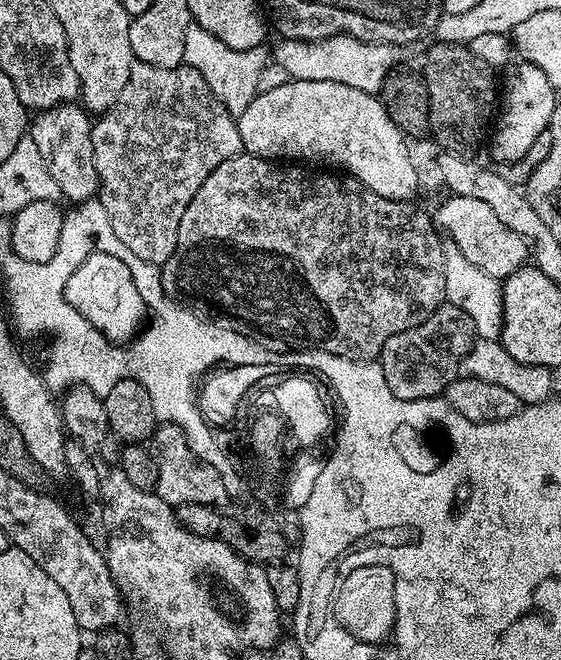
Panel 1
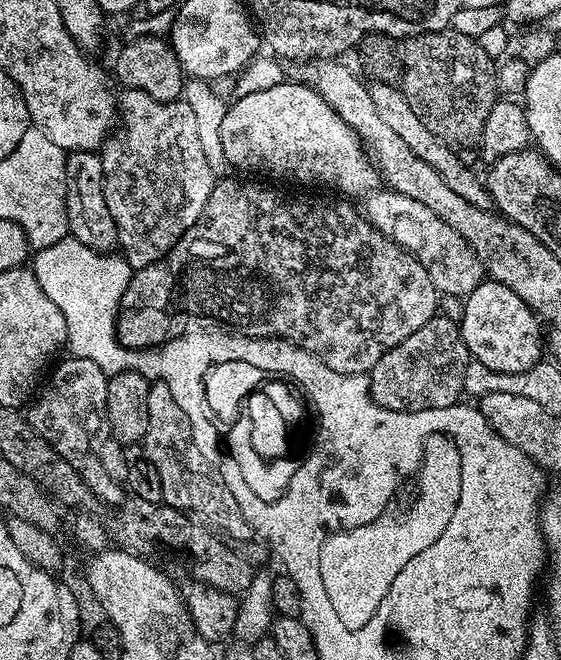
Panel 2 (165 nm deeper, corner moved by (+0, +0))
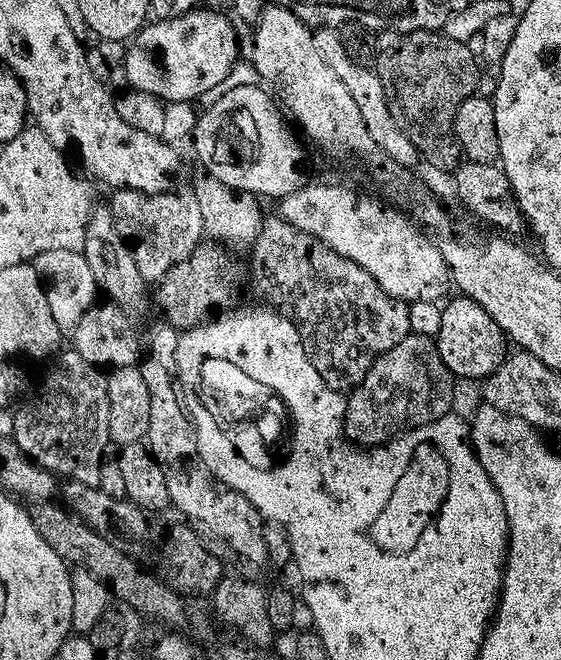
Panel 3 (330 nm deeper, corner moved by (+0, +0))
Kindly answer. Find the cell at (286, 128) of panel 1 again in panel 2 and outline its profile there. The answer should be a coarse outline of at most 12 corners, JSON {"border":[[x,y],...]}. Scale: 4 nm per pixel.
{"border":[[307,83],[237,96],[223,153],[241,173],[367,194],[355,130]]}

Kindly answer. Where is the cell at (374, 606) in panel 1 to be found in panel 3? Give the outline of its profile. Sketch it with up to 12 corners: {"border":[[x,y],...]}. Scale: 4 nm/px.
{"border":[[419,444],[370,539],[410,552],[448,493],[448,463]]}

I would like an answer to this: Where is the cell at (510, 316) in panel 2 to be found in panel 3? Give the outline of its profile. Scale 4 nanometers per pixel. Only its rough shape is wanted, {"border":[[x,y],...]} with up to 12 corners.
{"border":[[463,294],[440,310],[434,338],[461,381],[480,382],[509,355],[510,341]]}

